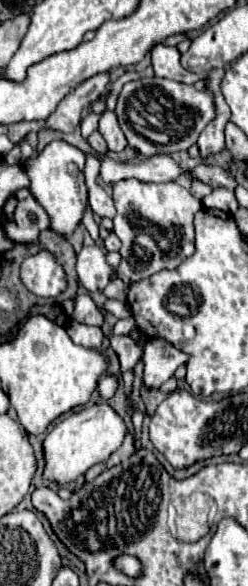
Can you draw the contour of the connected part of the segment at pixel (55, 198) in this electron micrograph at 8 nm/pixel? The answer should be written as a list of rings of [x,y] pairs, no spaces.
[[[65,140],[49,142],[35,158],[31,158],[25,164],[25,172],[31,178],[29,190],[49,214],[51,230],[55,230],[57,234],[63,236],[73,234],[87,208],[87,186],[83,180],[83,166],[85,166],[85,154],[77,146]]]

